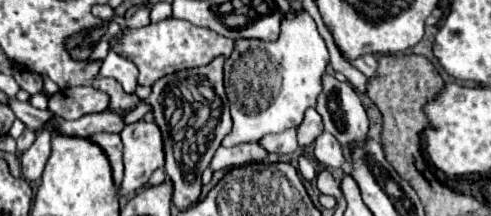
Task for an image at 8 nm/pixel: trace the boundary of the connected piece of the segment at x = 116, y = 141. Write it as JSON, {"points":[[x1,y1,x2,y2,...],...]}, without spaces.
{"points":[[96,134,96,136,90,136,96,144,100,144,100,148,104,148,110,164,112,164,112,174,114,174,114,184,116,188,122,186,122,178,124,178,124,164,122,164,122,150,124,150,124,144,122,144,122,138,120,134]]}

